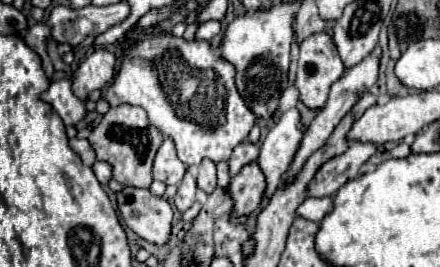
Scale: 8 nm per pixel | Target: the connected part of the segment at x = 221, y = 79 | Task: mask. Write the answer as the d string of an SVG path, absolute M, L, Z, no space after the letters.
M132 27L117 41L118 49L127 56L103 98L111 106L141 106L149 122L173 138L179 160L187 166L201 164L203 158L215 164L229 160L233 148L247 140L255 124L253 112L245 108L235 88L235 68L213 56L207 40L185 42L171 34L157 36L155 29L137 32Z

